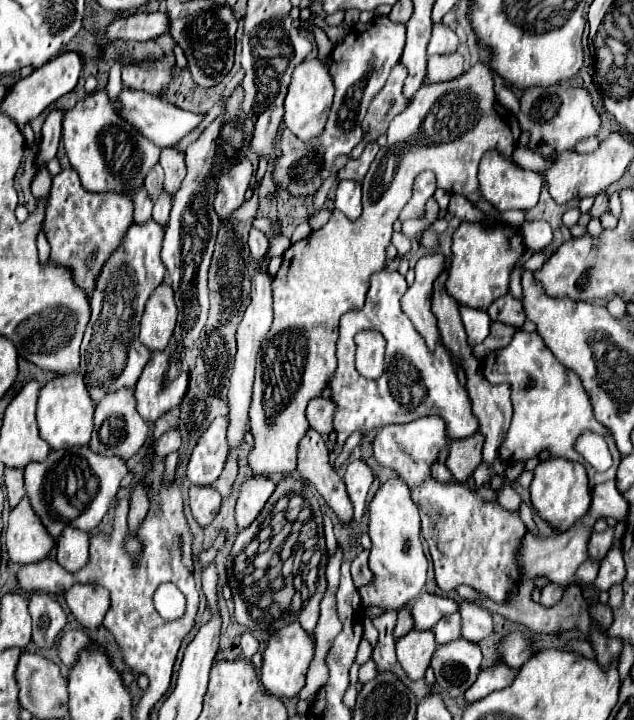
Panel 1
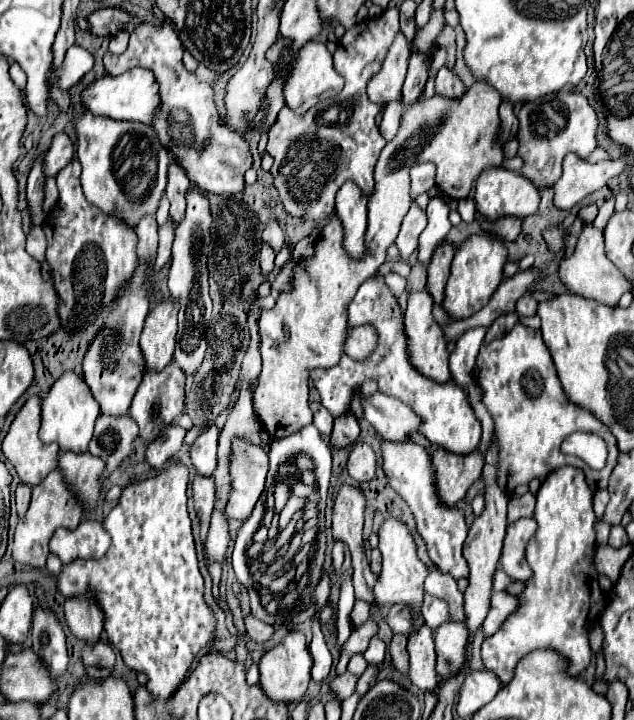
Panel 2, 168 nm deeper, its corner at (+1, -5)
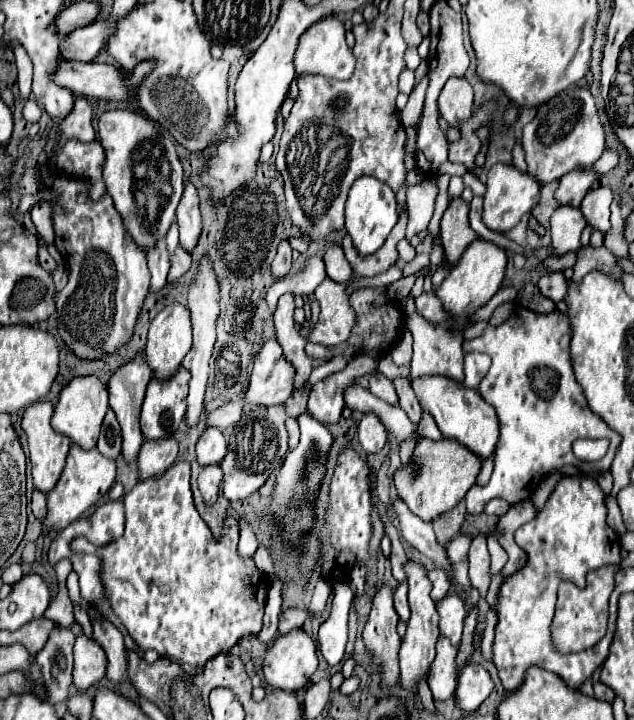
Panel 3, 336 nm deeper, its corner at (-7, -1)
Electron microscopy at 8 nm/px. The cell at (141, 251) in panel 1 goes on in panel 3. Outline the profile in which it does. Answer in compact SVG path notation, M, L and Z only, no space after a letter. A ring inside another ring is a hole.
M138 353L132 361L120 365L110 381L108 381L108 393L110 393L110 409L116 413L118 417L118 423L122 427L122 437L124 437L124 443L122 443L122 455L126 461L132 461L136 459L138 451L140 451L140 445L142 445L142 433L140 433L140 407L142 407L142 399L144 399L144 391L146 391L146 385L148 381L152 379L152 369L144 357L144 353Z

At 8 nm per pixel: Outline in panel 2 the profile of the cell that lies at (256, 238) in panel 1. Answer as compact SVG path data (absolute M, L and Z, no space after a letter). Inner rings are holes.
M262 245L262 251L260 251L260 267L262 267L262 275L264 277L270 277L270 273L274 271L274 249L270 245Z

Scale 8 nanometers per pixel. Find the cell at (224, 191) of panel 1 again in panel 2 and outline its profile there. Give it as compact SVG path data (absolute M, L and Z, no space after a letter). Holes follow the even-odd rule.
M140 23L130 35L130 43L122 55L112 55L106 51L104 67L110 75L122 75L138 65L154 71L160 85L160 99L168 103L168 115L174 109L174 119L154 119L152 127L158 133L160 143L178 159L190 181L206 191L218 195L232 195L244 189L244 173L252 165L252 155L248 151L246 139L232 131L220 117L214 103L214 87L210 83L198 81L192 71L182 63L184 45L172 23Z

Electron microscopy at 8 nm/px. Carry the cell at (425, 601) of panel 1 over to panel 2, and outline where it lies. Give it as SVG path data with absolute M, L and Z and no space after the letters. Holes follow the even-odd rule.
M396 603L394 607L390 607L386 623L392 627L394 633L408 635L412 631L412 611L410 611L410 607L402 607L402 603Z

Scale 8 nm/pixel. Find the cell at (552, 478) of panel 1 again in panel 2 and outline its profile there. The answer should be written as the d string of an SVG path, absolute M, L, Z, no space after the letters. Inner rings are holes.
M560 467L558 471L552 471L548 479L542 483L538 495L536 495L536 511L534 519L538 523L538 529L534 537L526 545L526 559L532 569L532 577L524 583L524 591L518 595L518 607L514 613L508 615L508 619L502 623L502 627L492 635L486 637L482 643L482 661L488 671L492 671L502 685L506 685L512 675L516 663L528 655L534 649L552 649L560 653L568 665L566 673L568 675L578 675L584 671L590 663L592 649L588 641L590 625L596 623L604 611L608 595L600 588L598 578L594 578L595 591L592 587L592 557L596 553L596 531L594 531L594 509L592 509L592 491L584 479L584 471L576 467Z

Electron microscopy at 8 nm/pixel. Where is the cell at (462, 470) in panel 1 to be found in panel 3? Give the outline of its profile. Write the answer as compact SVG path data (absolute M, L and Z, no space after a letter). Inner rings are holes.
M420 439L416 443L412 463L396 471L394 485L398 495L404 499L404 503L410 507L414 515L418 515L424 521L432 521L440 513L454 509L460 503L460 499L464 499L466 491L476 483L480 467L482 459L468 451L464 445L456 443L454 439Z

